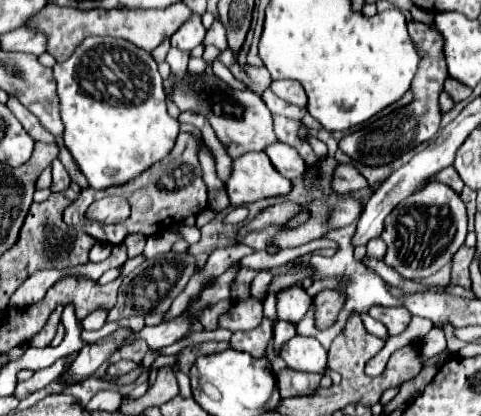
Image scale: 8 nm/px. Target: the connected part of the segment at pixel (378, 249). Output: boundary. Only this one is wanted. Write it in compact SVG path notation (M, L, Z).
M377 237L377 239L371 239L369 243L367 243L367 257L375 257L375 259L381 259L383 261L383 257L385 257L385 253L387 253L387 247L383 245L383 241Z

